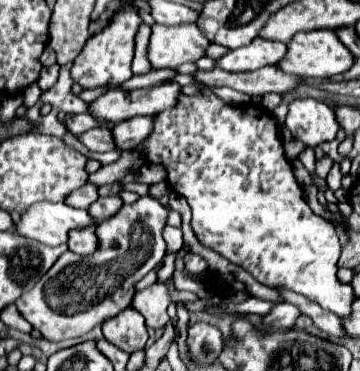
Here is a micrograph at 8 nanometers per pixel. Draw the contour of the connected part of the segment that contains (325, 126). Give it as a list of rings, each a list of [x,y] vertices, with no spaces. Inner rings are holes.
[[[300,98],[290,102],[288,108],[286,128],[298,142],[306,146],[318,146],[336,138],[340,124],[328,104],[314,98]]]

